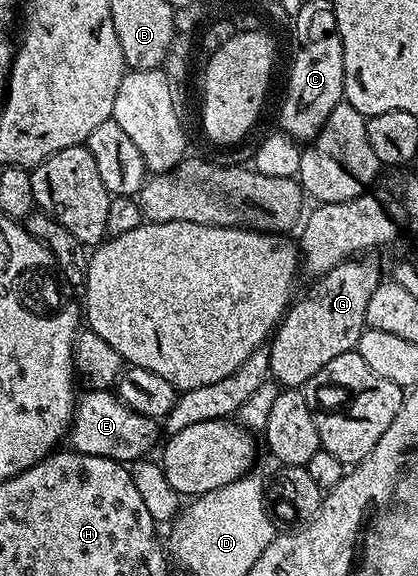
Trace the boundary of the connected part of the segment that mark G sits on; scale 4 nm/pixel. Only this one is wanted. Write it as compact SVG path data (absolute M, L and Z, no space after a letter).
M363 258L345 260L318 277L312 283L315 285L288 307L269 340L270 379L276 384L302 389L303 383L313 378L325 362L358 349L367 322L365 309L369 298L373 298L373 290L381 283L378 266L371 260L359 259Z

